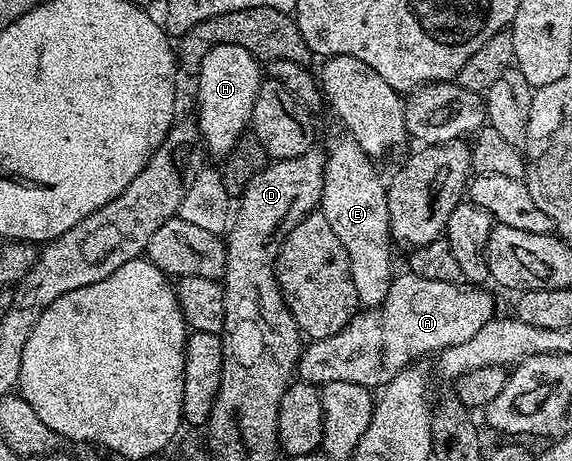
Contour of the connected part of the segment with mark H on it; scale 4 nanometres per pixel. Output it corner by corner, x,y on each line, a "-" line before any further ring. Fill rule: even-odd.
215,46
207,50
201,69
195,73
197,80
197,129
201,132
203,148
217,158
225,157
235,142
250,127
255,98
263,79
263,68
256,56
243,46

